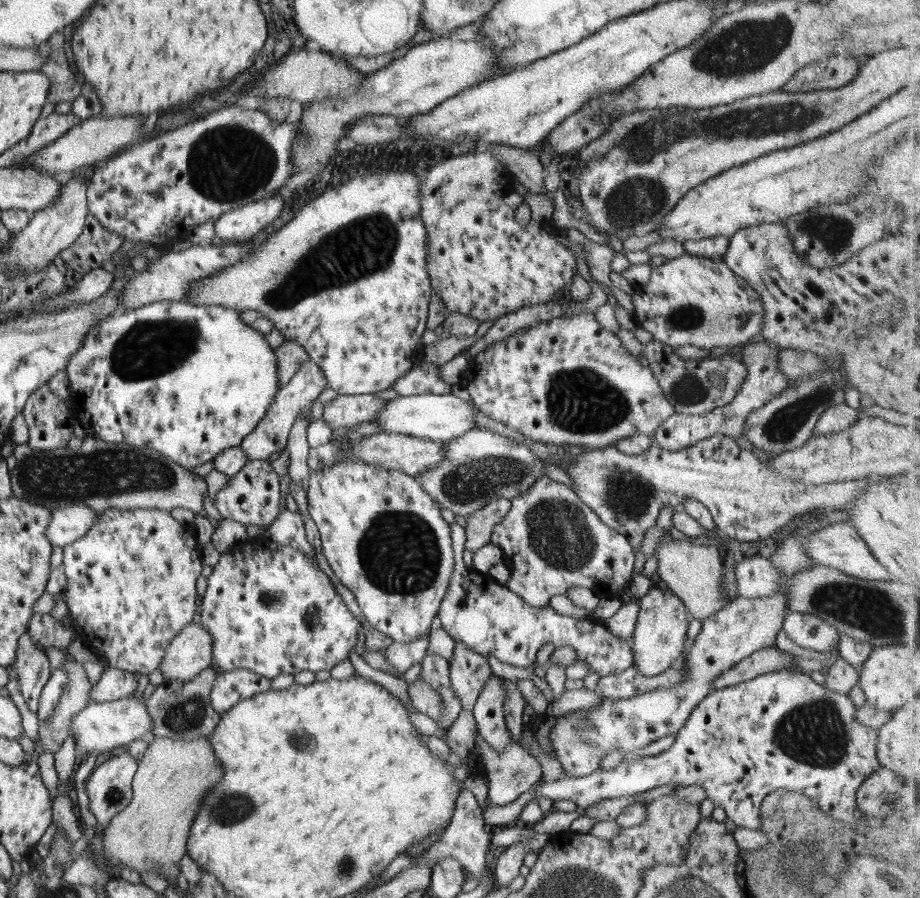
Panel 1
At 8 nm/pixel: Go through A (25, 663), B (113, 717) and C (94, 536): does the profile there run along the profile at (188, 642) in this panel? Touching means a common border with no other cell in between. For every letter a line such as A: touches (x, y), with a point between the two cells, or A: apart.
A: apart
B: apart
C: touches (168, 643)

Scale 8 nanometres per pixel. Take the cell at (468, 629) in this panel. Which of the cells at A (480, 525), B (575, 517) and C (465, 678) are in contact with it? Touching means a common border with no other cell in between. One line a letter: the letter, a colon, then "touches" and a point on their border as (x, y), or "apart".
A: touches (466, 537)
B: touches (521, 599)
C: touches (471, 649)

